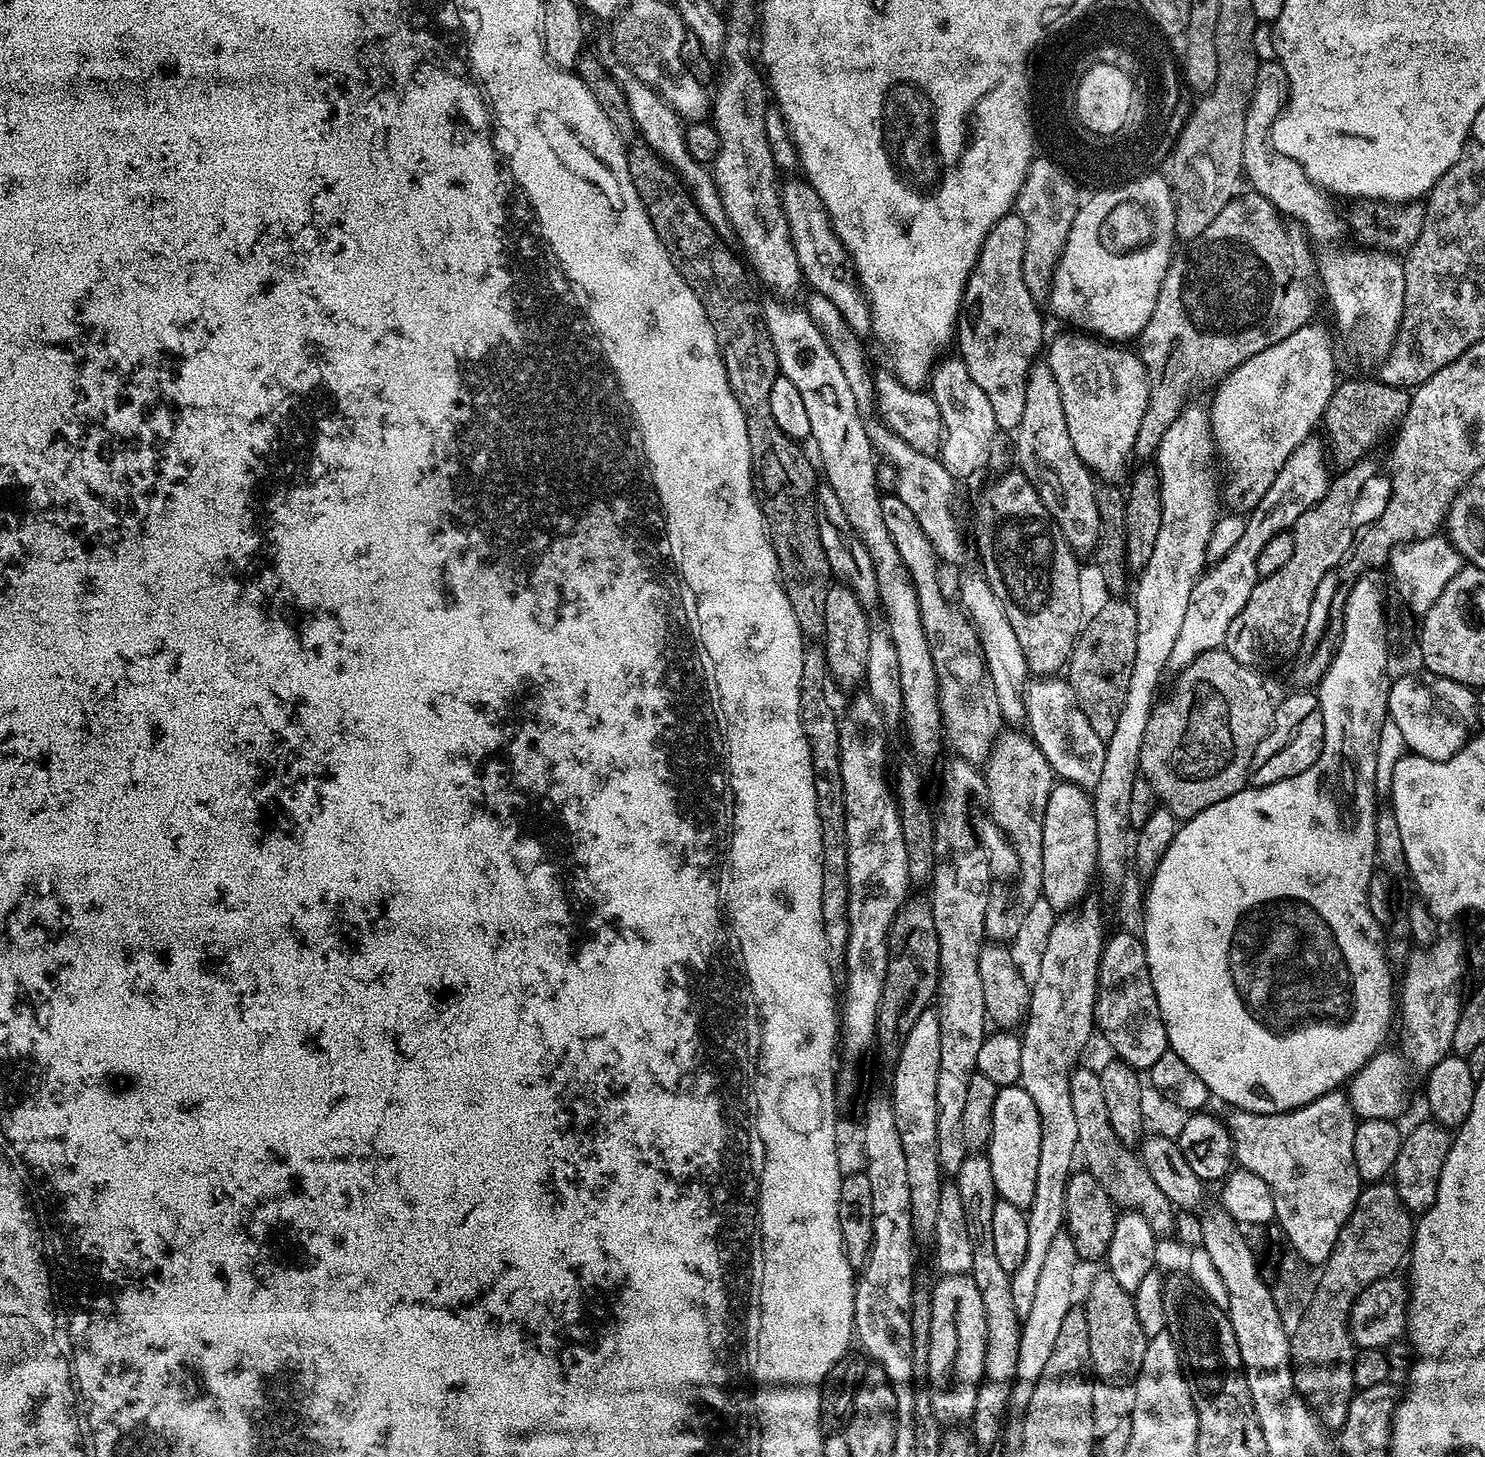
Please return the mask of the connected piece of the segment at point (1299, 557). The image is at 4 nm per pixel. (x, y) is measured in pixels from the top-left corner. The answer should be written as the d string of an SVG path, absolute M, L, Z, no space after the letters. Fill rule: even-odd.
M1372 458L1359 460L1357 464L1351 464L1349 468L1337 471L1331 477L1326 494L1314 506L1310 506L1310 510L1306 510L1306 514L1302 514L1296 519L1296 523L1292 525L1290 531L1294 538L1294 554L1290 554L1290 559L1286 561L1286 566L1282 566L1282 570L1274 570L1274 574L1257 579L1254 590L1250 594L1250 598L1246 602L1246 606L1242 606L1242 610L1238 610L1238 618L1234 618L1234 622L1230 622L1230 630L1226 630L1226 638L1222 645L1223 651L1230 653L1235 660L1242 662L1247 668L1255 668L1257 670L1265 670L1264 668L1276 668L1279 664L1287 665L1289 662L1296 659L1296 651L1300 648L1302 642L1302 634L1306 630L1306 618L1310 618L1310 602L1314 602L1314 590L1318 590L1318 582L1322 582L1322 578L1327 572L1333 571L1336 565L1341 563L1349 555L1350 549L1354 544L1354 532L1352 536L1352 511L1356 508L1356 499L1360 496L1360 491L1363 490L1364 484L1368 484L1372 480L1372 475L1376 472L1376 464Z

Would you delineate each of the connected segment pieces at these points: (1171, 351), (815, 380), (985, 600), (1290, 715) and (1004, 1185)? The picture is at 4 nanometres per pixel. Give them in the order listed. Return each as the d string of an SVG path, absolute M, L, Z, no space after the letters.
M1251 190L1226 202L1226 206L1222 206L1222 210L1218 210L1218 218L1214 218L1214 222L1210 222L1210 226L1206 226L1206 230L1202 230L1202 234L1198 234L1198 238L1191 240L1187 245L1188 253L1185 254L1184 260L1177 259L1169 268L1166 278L1162 282L1162 290L1158 290L1158 302L1154 302L1154 314L1150 314L1150 322L1146 322L1146 326L1138 334L1138 340L1140 340L1138 355L1146 366L1150 398L1146 406L1146 414L1142 414L1142 423L1138 425L1135 451L1137 457L1151 457L1155 453L1156 448L1162 442L1162 434L1166 434L1166 430L1177 427L1178 421L1181 419L1179 416L1183 414L1188 399L1195 392L1200 392L1203 388L1215 389L1221 380L1225 380L1232 373L1232 369L1237 368L1242 362L1246 362L1246 358L1254 358L1254 354L1262 354L1262 350L1266 350L1266 346L1274 346L1274 342L1282 342L1282 338L1290 338L1290 334L1294 334L1294 330L1305 327L1311 321L1308 319L1312 316L1312 292L1308 289L1308 279L1312 276L1312 268L1314 272L1314 260L1312 264L1312 252L1308 249L1308 244L1310 245L1309 237L1301 225L1283 216L1264 196L1259 196L1257 192Z
M776 302L773 308L763 309L770 342L774 342L776 366L779 375L790 378L798 394L802 394L806 414L810 417L810 440L816 443L823 479L830 490L838 494L838 502L842 505L846 519L850 526L854 526L854 534L862 538L862 546L866 546L866 554L870 554L870 562L874 562L874 578L878 578L880 595L879 607L884 608L884 616L888 619L886 629L898 654L898 682L902 682L904 707L902 728L908 731L908 744L918 759L936 760L940 756L940 744L942 748L945 743L938 678L934 670L934 658L930 654L930 642L922 626L916 587L882 519L882 489L876 485L878 453L872 446L872 439L868 437L865 417L860 415L858 402L854 402L854 394L846 383L846 374L842 366L838 366L838 358L834 358L826 338L818 326L814 326L803 307L788 307L792 306Z
M980 574L970 577L961 586L960 600L963 611L980 634L980 644L984 647L984 660L994 682L994 694L998 694L998 710L1002 710L1002 718L1009 725L1023 725L1028 718L1025 693L1030 683L1030 673L1026 654L1022 654L1022 646L1010 627L1010 618L1006 618L1006 610L1002 610L1002 602L998 602L994 590L990 590L987 580Z
M1296 690L1293 693L1293 696L1276 704L1272 729L1268 731L1266 738L1262 738L1262 742L1258 742L1258 750L1254 750L1254 758L1248 767L1248 783L1251 787L1261 788L1282 782L1286 778L1294 778L1294 774L1310 770L1310 766L1314 766L1320 756L1324 741L1320 697L1308 690Z
M1019 1086L1001 1087L994 1098L994 1130L990 1134L990 1142L986 1149L999 1199L1025 1210L1032 1205L1034 1186L1038 1183L1038 1150L1042 1150L1042 1126L1030 1094L1026 1094L1026 1090Z

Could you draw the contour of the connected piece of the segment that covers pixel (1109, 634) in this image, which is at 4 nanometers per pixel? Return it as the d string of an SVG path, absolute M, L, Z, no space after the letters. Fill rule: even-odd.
M1108 598L1108 601L1087 617L1080 637L1072 648L1066 665L1066 679L1076 696L1086 722L1105 742L1114 734L1122 702L1126 702L1126 686L1130 686L1130 670L1134 670L1134 654L1138 650L1138 614L1128 598Z

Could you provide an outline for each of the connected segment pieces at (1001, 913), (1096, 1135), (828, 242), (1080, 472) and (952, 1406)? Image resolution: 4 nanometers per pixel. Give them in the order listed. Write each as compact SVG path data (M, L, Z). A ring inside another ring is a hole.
M1020 730L1001 733L982 773L989 790L986 808L992 811L993 822L1016 851L1016 885L1008 896L989 904L984 935L992 942L1012 942L1008 940L1023 930L1032 903L1042 896L1042 818L1046 818L1046 802L1050 802L1054 773L1050 762L1046 762L1046 754L1042 754L1031 735L1024 733L1023 736Z
M1081 1066L1077 1067L1070 1078L1070 1098L1074 1101L1074 1119L1078 1122L1078 1149L1082 1157L1083 1167L1110 1194L1117 1209L1137 1212L1150 1224L1150 1230L1156 1232L1157 1237L1171 1233L1174 1228L1174 1206L1158 1190L1154 1178L1146 1170L1144 1161L1135 1151L1132 1152L1125 1141L1118 1138L1114 1126L1110 1124L1110 1110L1106 1110L1106 1097L1102 1095L1102 1082L1100 1073L1091 1072Z
M807 179L788 180L779 185L780 205L786 214L788 223L788 236L792 239L794 254L798 258L800 275L811 285L815 292L820 292L834 306L838 306L838 312L846 318L857 336L864 338L872 331L872 312L865 300L863 293L854 283L853 273L850 271L848 252L845 251L836 232L832 229L832 223L828 218L828 211L818 198L818 190L808 183Z
M1037 362L1028 371L1026 406L1022 409L1022 422L1018 422L1014 436L1015 467L1034 485L1042 506L1046 506L1054 517L1073 552L1091 553L1100 537L1098 506L1094 503L1097 481L1082 458L1078 458L1074 442L1070 442L1066 410L1062 410L1058 384L1054 382L1054 374L1047 362Z
M969 1274L941 1275L940 1281L932 1288L930 1301L929 1360L926 1365L930 1387L931 1406L934 1416L941 1422L947 1420L971 1421L974 1414L975 1398L981 1380L984 1378L983 1359L986 1356L986 1315L983 1310L982 1294Z

